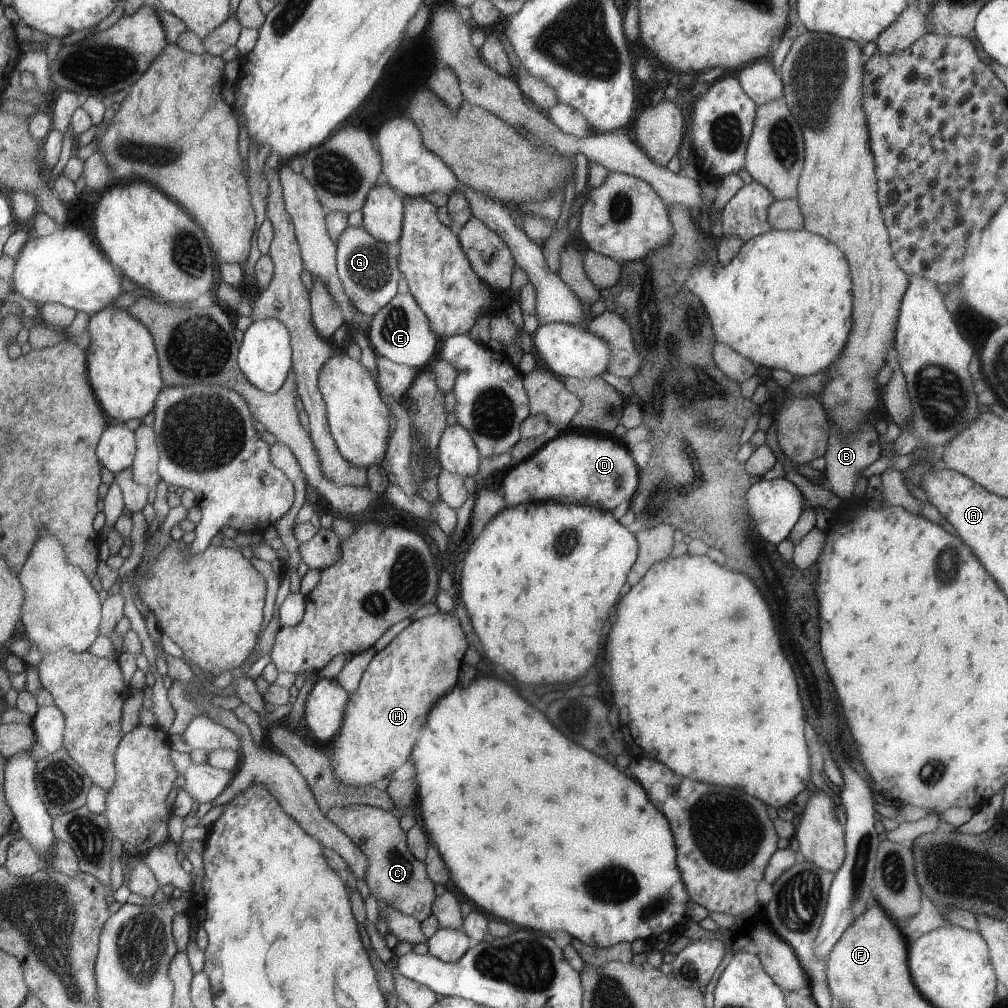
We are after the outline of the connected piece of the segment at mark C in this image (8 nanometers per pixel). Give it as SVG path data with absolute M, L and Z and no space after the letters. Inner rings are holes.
M369 805L333 807L325 815L366 856L368 867L363 879L369 894L404 915L412 916L418 923L424 921L431 914L430 908L436 897L434 884L428 879L425 863L410 853L406 834L399 827L399 817Z

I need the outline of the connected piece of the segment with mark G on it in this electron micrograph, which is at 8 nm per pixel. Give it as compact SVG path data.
M346 226L338 236L335 253L336 271L346 292L347 298L354 309L359 313L369 315L370 317L377 312L379 308L389 303L397 295L397 282L401 278L398 268L399 254L398 240L394 243L384 243L378 238L371 236L362 226Z

